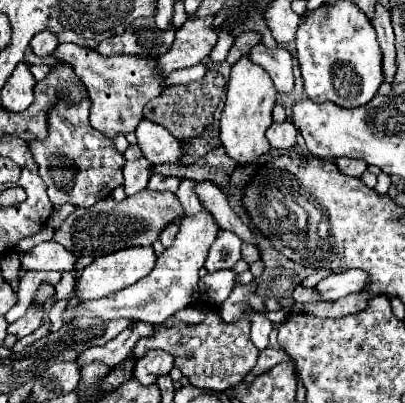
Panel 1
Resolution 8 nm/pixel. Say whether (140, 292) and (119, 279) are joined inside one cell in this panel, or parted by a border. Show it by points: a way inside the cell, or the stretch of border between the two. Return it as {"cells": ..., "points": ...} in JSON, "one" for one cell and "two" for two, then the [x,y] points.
{"cells":"two","points":[[79,304],[113,296],[128,286],[134,285],[137,281],[151,273],[155,268],[158,258]]}

